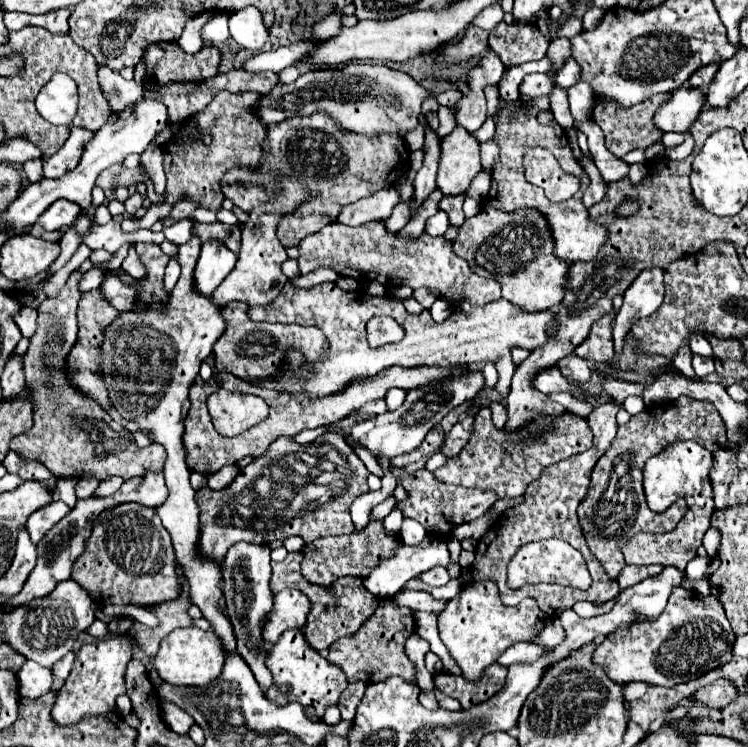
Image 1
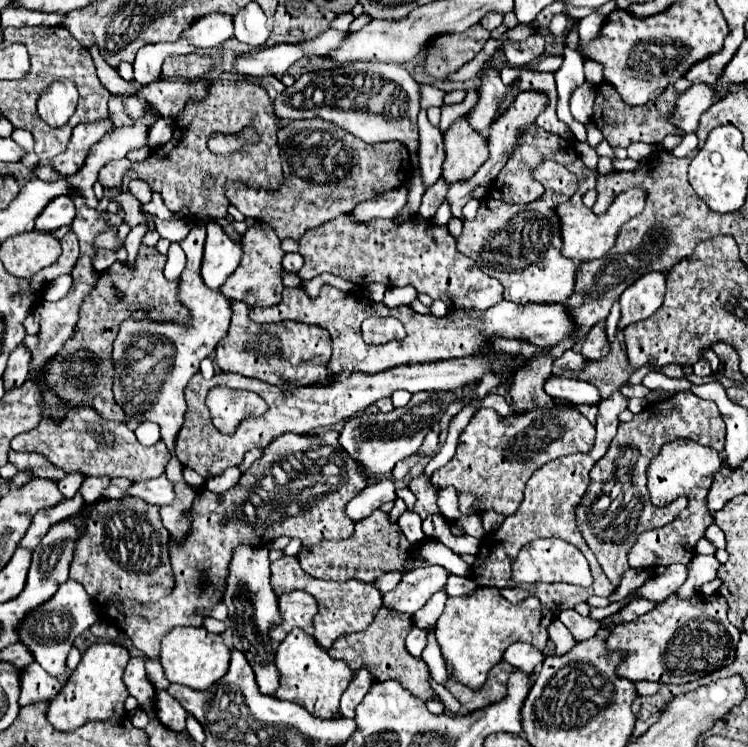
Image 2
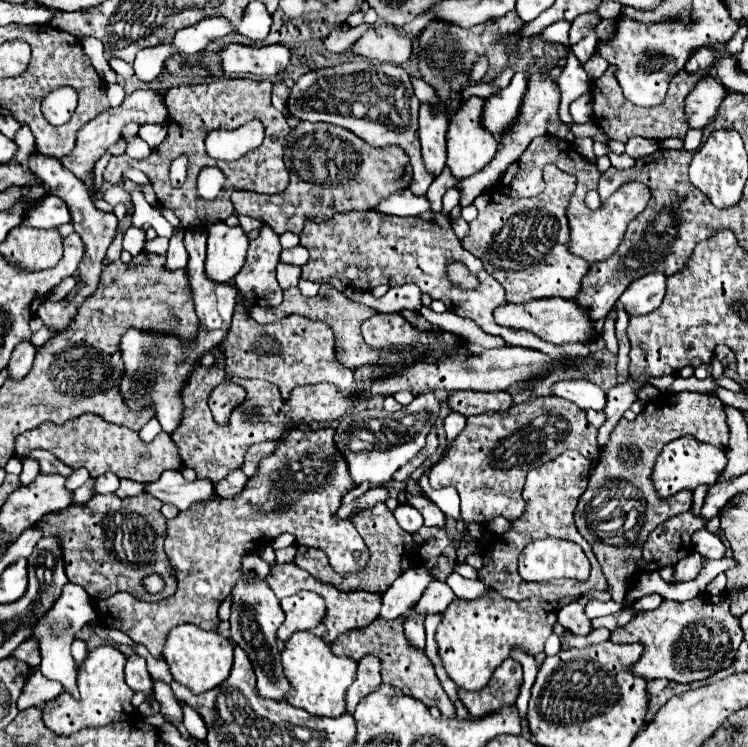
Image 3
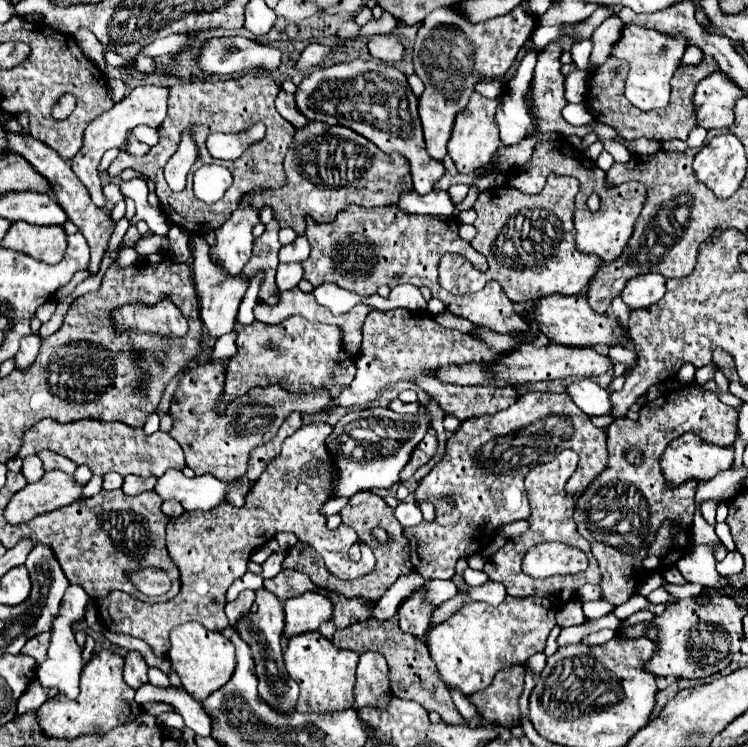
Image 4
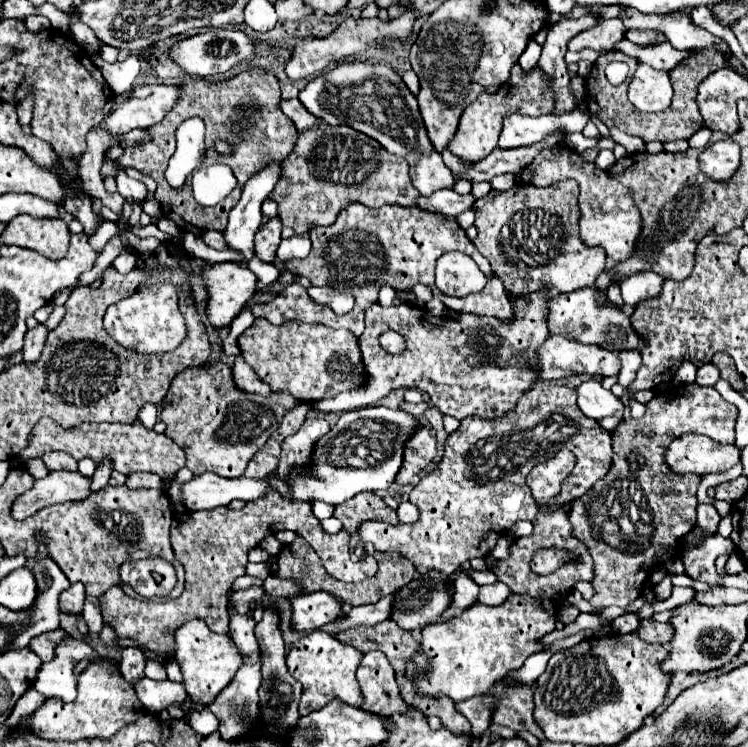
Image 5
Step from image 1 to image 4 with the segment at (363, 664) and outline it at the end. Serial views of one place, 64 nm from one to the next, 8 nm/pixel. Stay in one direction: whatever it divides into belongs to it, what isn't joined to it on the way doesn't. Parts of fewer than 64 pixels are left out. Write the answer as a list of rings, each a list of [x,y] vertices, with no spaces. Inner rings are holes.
[[[398,618],[392,620],[364,620],[358,624],[352,624],[348,628],[342,628],[334,634],[332,640],[338,648],[348,648],[358,654],[364,654],[368,650],[380,652],[390,668],[390,684],[394,690],[394,696],[400,700],[414,700],[418,702],[426,712],[438,712],[446,724],[468,724],[460,712],[456,710],[452,696],[444,684],[440,684],[440,678],[436,676],[436,664],[432,664],[432,658],[428,656],[428,648],[424,640],[418,640],[412,634],[406,634],[398,626]]]

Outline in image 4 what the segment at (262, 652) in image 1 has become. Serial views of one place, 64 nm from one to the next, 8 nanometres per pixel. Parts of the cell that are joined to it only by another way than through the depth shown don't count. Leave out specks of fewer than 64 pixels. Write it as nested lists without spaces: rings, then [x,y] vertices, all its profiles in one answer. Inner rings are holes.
[[[266,588],[256,590],[254,612],[248,616],[242,616],[238,622],[238,628],[240,628],[240,634],[244,636],[244,640],[248,640],[248,644],[252,644],[252,656],[254,656],[256,674],[260,680],[260,684],[258,684],[260,698],[270,708],[284,712],[284,714],[292,714],[296,710],[296,702],[298,702],[298,684],[288,676],[284,660],[282,660],[282,646],[280,646],[280,638],[282,638],[282,630],[284,630],[282,604]]]

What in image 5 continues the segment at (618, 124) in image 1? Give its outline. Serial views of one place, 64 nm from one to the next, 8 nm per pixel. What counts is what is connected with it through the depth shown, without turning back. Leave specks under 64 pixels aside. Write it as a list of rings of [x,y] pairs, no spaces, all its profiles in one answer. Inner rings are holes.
[[[712,46],[712,48],[700,48],[700,50],[692,50],[692,54],[688,58],[684,58],[682,62],[678,62],[678,66],[674,70],[670,70],[670,80],[672,80],[672,88],[674,88],[674,98],[670,108],[664,114],[642,114],[638,112],[630,101],[628,101],[627,91],[630,80],[638,68],[638,58],[632,56],[624,56],[622,60],[629,66],[629,77],[622,86],[612,86],[606,80],[604,68],[608,66],[608,62],[612,62],[612,54],[600,56],[592,68],[592,72],[586,76],[586,106],[590,108],[590,112],[596,112],[598,118],[602,120],[602,124],[606,124],[608,128],[618,128],[626,134],[632,136],[640,136],[646,142],[658,140],[658,142],[670,142],[670,140],[688,140],[692,134],[696,134],[702,126],[702,114],[698,110],[696,104],[696,94],[698,94],[698,84],[708,78],[714,70],[720,70],[726,66],[728,62],[728,52],[722,52],[720,48]]]

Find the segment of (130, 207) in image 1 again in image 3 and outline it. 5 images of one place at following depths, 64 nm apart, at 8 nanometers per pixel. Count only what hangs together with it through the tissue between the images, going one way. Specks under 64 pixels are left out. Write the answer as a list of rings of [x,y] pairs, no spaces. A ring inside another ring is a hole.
[[[110,186],[106,192],[104,192],[104,200],[108,202],[108,204],[112,204],[112,206],[116,206],[116,204],[126,204],[126,206],[130,206],[132,204],[132,200],[130,200],[130,194],[122,188],[122,186]]]

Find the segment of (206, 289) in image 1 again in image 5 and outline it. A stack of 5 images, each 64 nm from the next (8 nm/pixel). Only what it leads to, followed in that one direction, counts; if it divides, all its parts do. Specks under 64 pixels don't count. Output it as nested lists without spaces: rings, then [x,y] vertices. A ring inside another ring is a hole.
[[[272,160],[262,170],[254,172],[242,188],[240,202],[232,208],[228,226],[224,230],[228,248],[244,252],[246,260],[254,254],[254,234],[262,226],[262,202],[270,196],[276,182],[280,180],[284,162]]]

